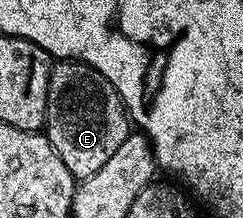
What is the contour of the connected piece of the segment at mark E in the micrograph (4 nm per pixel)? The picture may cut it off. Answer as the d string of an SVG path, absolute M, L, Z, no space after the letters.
M57 60L49 73L43 133L74 179L99 172L131 132L131 119L117 89L86 62Z

